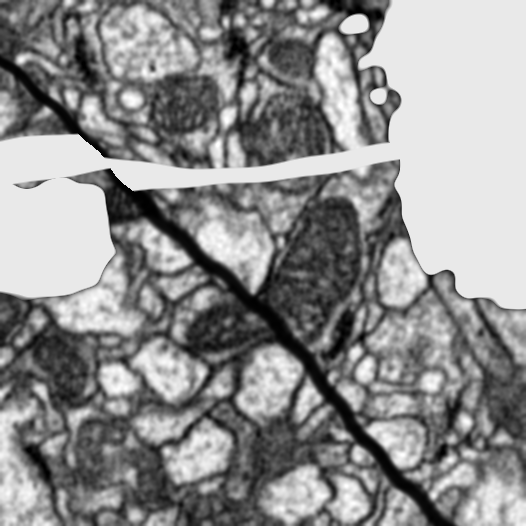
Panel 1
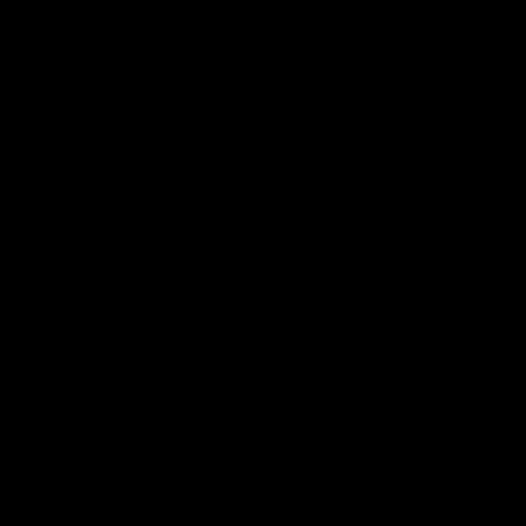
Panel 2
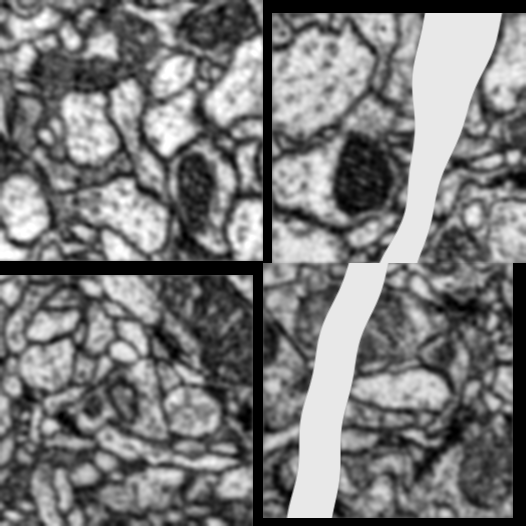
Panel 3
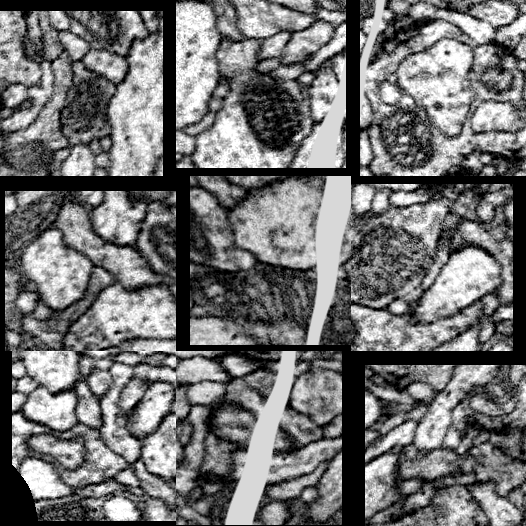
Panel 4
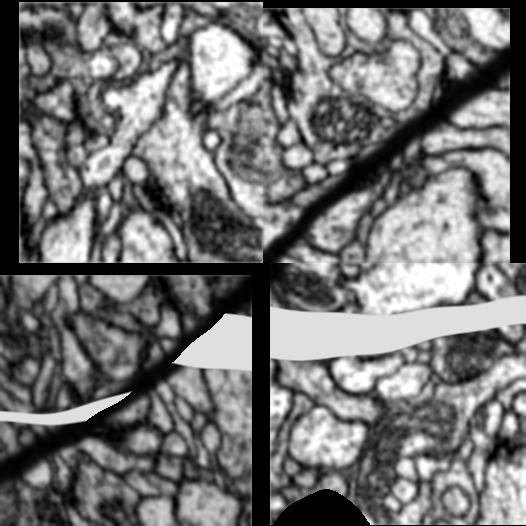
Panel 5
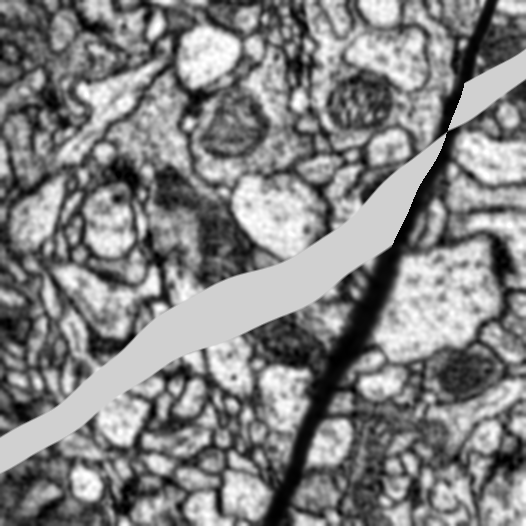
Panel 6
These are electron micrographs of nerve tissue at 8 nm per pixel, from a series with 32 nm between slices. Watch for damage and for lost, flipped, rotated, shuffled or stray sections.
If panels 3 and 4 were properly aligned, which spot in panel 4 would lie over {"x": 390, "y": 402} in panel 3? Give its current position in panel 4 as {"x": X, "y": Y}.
{"x": 454, "y": 308}

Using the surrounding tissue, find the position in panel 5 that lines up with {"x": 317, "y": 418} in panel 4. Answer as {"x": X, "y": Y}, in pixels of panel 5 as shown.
{"x": 97, "y": 280}

